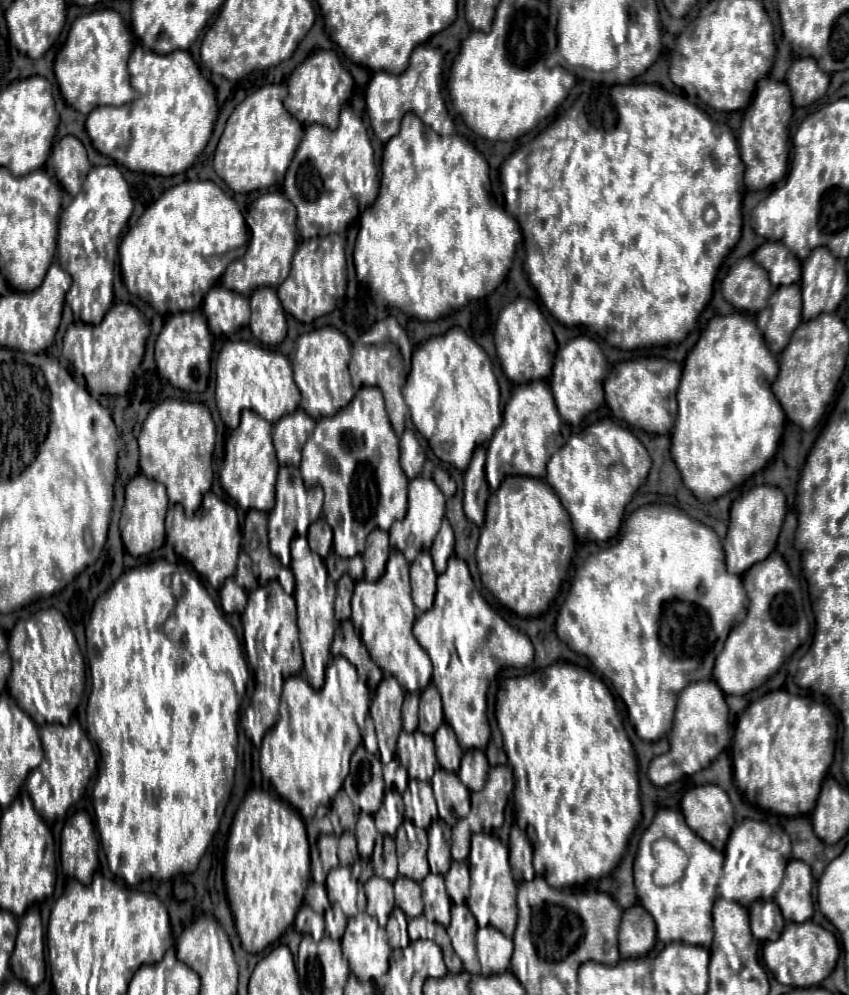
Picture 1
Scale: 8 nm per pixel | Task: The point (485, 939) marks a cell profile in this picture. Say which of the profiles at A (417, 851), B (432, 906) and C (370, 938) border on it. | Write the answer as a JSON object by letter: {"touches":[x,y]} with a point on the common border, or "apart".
{"A":"apart","B":"apart","C":"apart"}

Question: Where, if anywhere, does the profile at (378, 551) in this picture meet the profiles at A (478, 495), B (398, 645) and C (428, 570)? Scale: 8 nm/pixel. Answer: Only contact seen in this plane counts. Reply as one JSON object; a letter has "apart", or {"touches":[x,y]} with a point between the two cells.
{"A":"apart","B":{"touches":[383,572]},"C":"apart"}

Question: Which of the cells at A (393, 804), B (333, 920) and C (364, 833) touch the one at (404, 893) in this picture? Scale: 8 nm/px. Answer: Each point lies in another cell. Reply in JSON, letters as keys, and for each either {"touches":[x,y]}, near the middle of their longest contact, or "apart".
{"A":"apart","B":"apart","C":"apart"}

